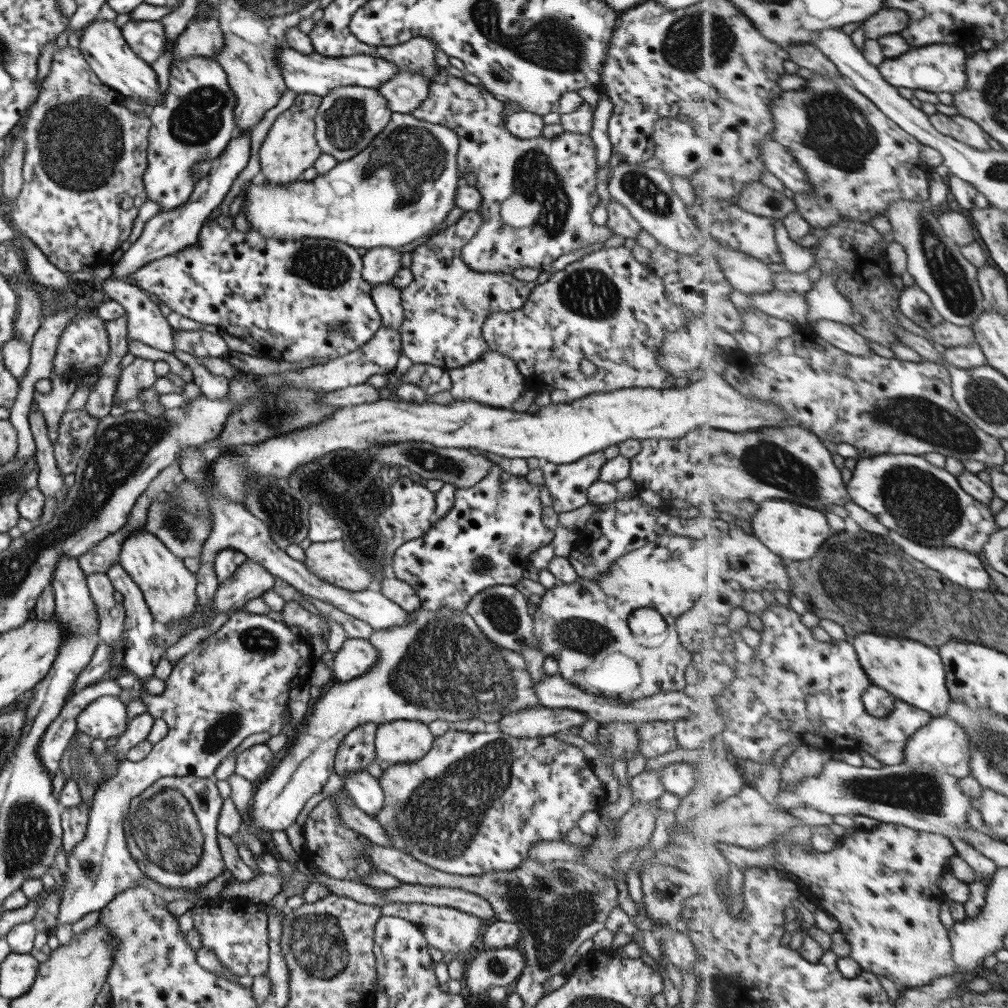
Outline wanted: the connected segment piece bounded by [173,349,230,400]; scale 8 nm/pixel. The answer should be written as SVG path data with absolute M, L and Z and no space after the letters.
M175 349L173 355L190 368L192 374L194 374L192 381L198 384L198 388L204 396L212 400L226 396L228 389L230 389L229 378L210 373L196 357L184 351Z

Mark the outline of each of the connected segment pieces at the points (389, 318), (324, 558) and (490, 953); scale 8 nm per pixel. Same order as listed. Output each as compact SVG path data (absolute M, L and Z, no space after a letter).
M382 282L371 286L371 297L380 313L382 328L398 330L404 320L404 307L401 303L401 291L392 282Z
M342 540L312 543L305 553L304 567L324 583L349 592L361 592L374 584L373 577L347 552Z
M515 946L488 949L480 952L470 962L468 970L464 970L463 986L472 994L488 993L490 986L505 986L510 990L526 966L526 957Z

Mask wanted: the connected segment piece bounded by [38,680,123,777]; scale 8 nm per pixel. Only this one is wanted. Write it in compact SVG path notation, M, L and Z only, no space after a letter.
M100 681L97 684L85 687L65 702L60 714L46 727L46 731L38 743L38 758L40 758L42 766L46 768L46 772L50 772L50 776L56 776L60 758L69 741L78 731L76 728L78 714L98 698L102 696L118 697L122 692L123 690L116 681Z

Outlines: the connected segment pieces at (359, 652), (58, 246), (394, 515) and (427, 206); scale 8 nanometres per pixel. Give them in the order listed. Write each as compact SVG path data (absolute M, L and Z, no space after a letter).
M346 638L341 649L334 654L333 681L350 682L366 674L378 660L378 649L368 639Z
M68 45L55 51L49 74L41 81L39 86L38 99L35 104L31 105L28 120L26 120L22 133L19 135L19 140L24 144L25 149L22 167L23 184L16 201L9 208L9 217L18 226L18 232L30 238L56 268L65 273L80 272L82 266L95 266L111 260L113 252L130 236L141 205L147 202L148 194L146 194L146 186L144 186L144 171L148 167L146 150L149 144L147 139L151 123L146 112L132 112L132 110L128 110L126 106L122 105L126 98L116 90L103 84L95 76L78 47L73 48Z
M400 476L391 484L391 496L393 500L386 510L382 511L377 520L386 536L387 547L392 554L396 548L408 541L423 537L432 527L433 515L436 508L435 493L431 492L426 485L412 481L410 477Z
M393 113L384 131L365 150L350 160L338 161L330 172L317 175L312 182L299 179L287 187L274 183L249 184L241 210L244 209L249 226L264 237L328 239L366 250L380 246L401 248L428 236L457 207L456 188L461 178L456 161L459 149L456 132L447 126L419 120L410 113Z

